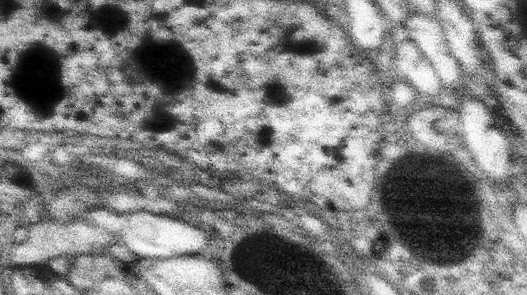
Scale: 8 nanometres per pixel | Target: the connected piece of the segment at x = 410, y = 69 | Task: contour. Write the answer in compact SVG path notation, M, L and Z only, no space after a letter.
M402 41L396 45L394 63L396 63L398 75L404 81L408 81L410 85L414 85L418 93L426 93L432 97L440 91L446 93L432 63L428 63L428 59L420 53L420 49L414 45L414 41Z

